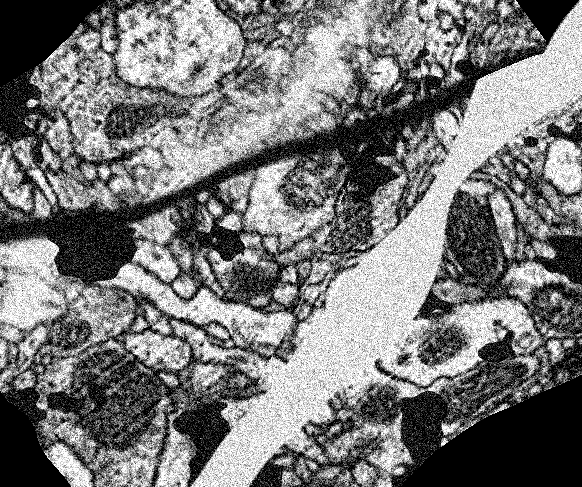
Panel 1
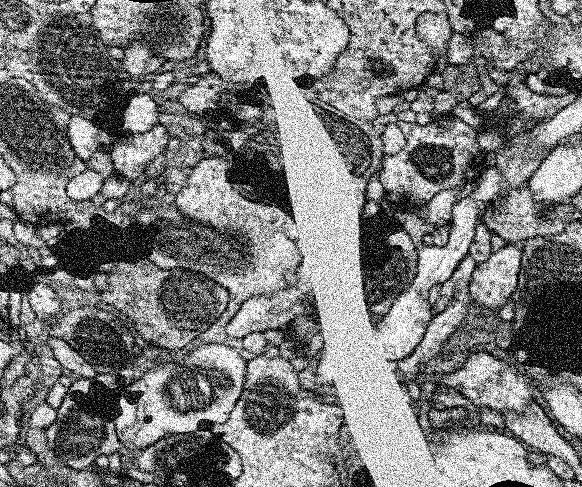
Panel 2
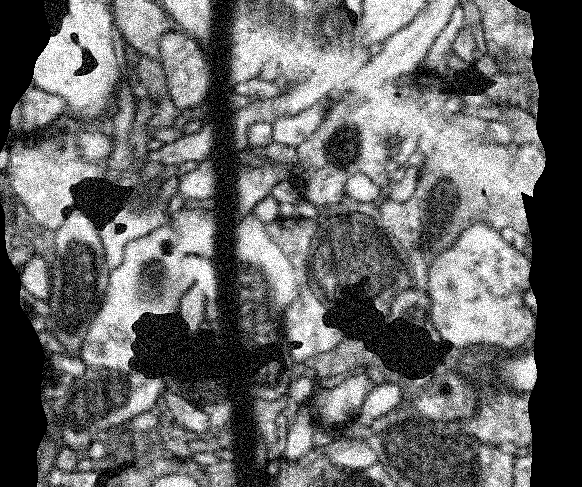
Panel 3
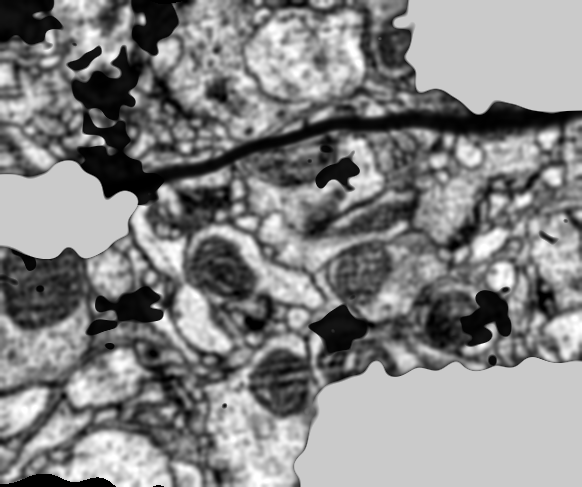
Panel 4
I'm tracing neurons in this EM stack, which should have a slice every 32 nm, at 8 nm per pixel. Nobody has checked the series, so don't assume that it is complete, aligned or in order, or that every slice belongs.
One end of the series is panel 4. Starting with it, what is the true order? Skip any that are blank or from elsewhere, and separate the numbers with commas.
4, 2, 1, 3

